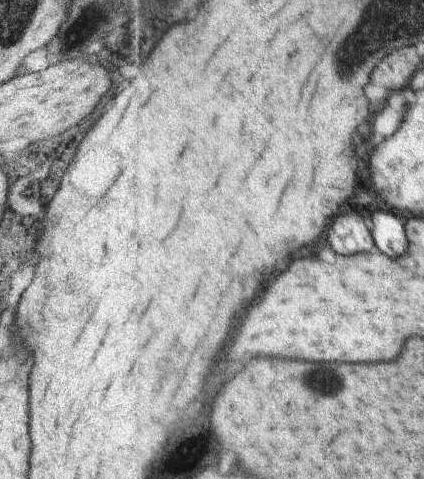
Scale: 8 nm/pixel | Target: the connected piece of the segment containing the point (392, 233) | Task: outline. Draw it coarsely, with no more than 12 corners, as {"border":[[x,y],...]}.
{"border":[[392,211],[372,215],[372,233],[382,253],[408,253],[408,237]]}

